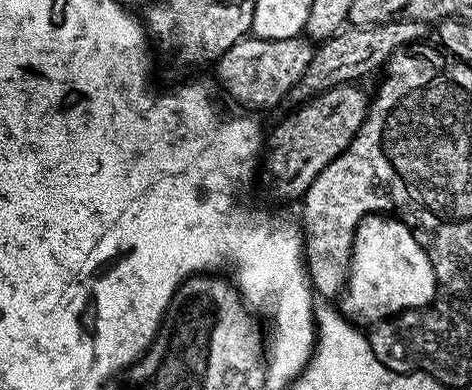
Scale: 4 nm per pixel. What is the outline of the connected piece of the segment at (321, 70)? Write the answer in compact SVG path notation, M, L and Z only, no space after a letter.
M400 18L390 22L378 22L375 26L353 26L342 28L332 38L324 39L314 49L311 64L307 64L307 72L294 84L288 101L293 104L308 102L324 90L341 86L345 82L363 80L372 70L380 71L394 54L404 51L412 42L417 42L427 30L426 23Z

